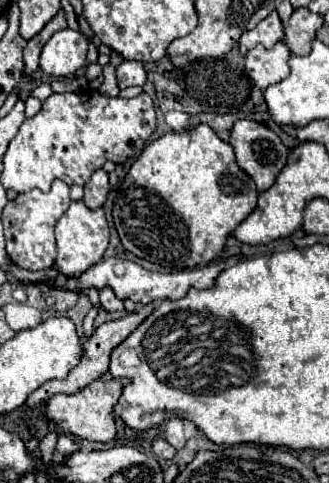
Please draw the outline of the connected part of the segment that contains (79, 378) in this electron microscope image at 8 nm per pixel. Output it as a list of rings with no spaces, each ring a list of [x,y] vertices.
[[[147,304],[147,306],[143,306],[143,308],[137,310],[137,312],[131,312],[131,314],[123,316],[123,318],[119,318],[119,320],[111,320],[111,322],[105,322],[105,324],[101,324],[99,328],[95,328],[95,332],[93,332],[89,338],[85,338],[85,340],[81,342],[83,356],[81,356],[79,364],[69,372],[69,376],[67,376],[65,380],[49,380],[49,382],[45,382],[41,388],[37,388],[37,390],[25,400],[25,404],[31,406],[31,408],[35,408],[35,406],[43,404],[47,398],[55,396],[55,394],[75,394],[75,392],[83,390],[85,386],[89,386],[91,382],[99,380],[99,378],[107,372],[107,368],[109,368],[109,354],[111,354],[111,350],[113,350],[115,346],[119,346],[119,344],[153,312],[153,308],[155,308],[155,304]]]

